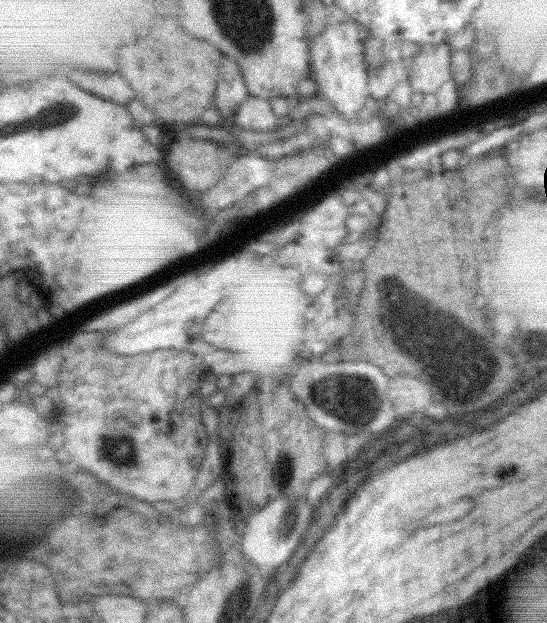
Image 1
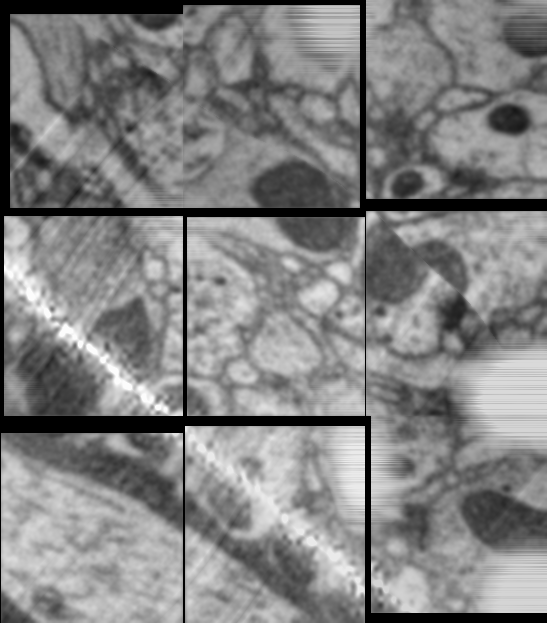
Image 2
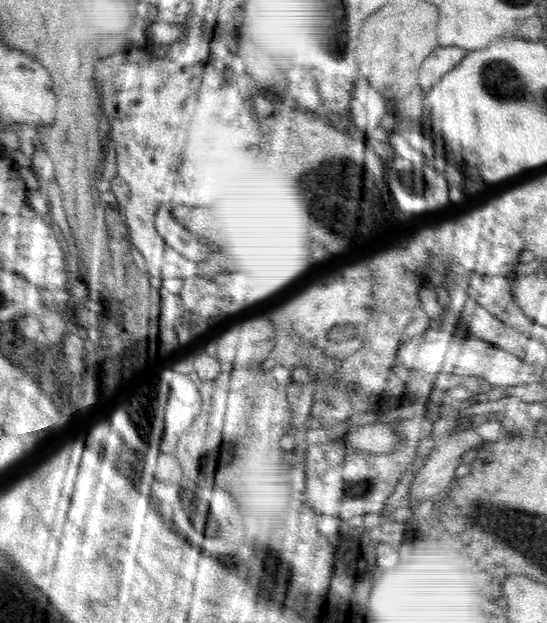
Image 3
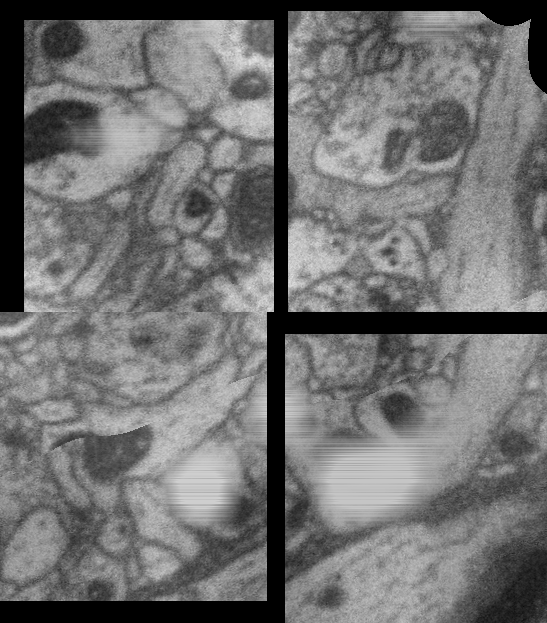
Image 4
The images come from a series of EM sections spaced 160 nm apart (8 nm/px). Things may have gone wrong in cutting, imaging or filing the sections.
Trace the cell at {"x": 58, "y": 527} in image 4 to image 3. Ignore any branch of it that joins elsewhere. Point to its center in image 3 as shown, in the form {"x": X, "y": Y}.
{"x": 533, "y": 613}

